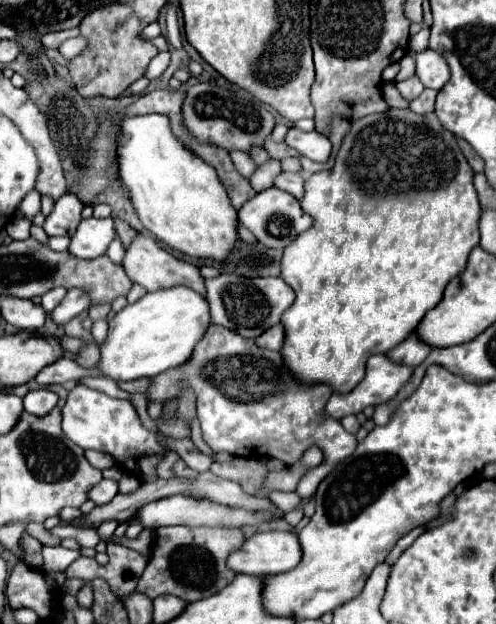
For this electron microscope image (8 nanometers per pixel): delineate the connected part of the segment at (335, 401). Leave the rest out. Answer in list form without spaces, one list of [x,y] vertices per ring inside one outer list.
[[[371,355],[367,361],[367,371],[365,377],[359,381],[359,385],[355,389],[351,389],[349,393],[333,393],[325,405],[325,415],[333,417],[333,419],[343,419],[345,415],[357,415],[361,413],[365,407],[375,407],[379,403],[385,403],[389,399],[393,399],[397,395],[397,391],[401,389],[401,385],[405,385],[411,377],[413,369],[405,367],[405,365],[397,365],[387,361],[385,355]]]

